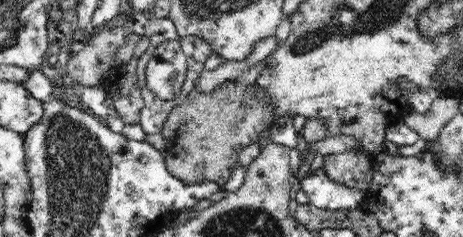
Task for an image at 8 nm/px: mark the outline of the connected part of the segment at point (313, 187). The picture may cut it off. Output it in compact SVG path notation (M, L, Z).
M319 160L313 170L312 175L306 175L300 181L300 187L308 195L313 207L330 211L347 211L363 206L364 193L329 179Z

